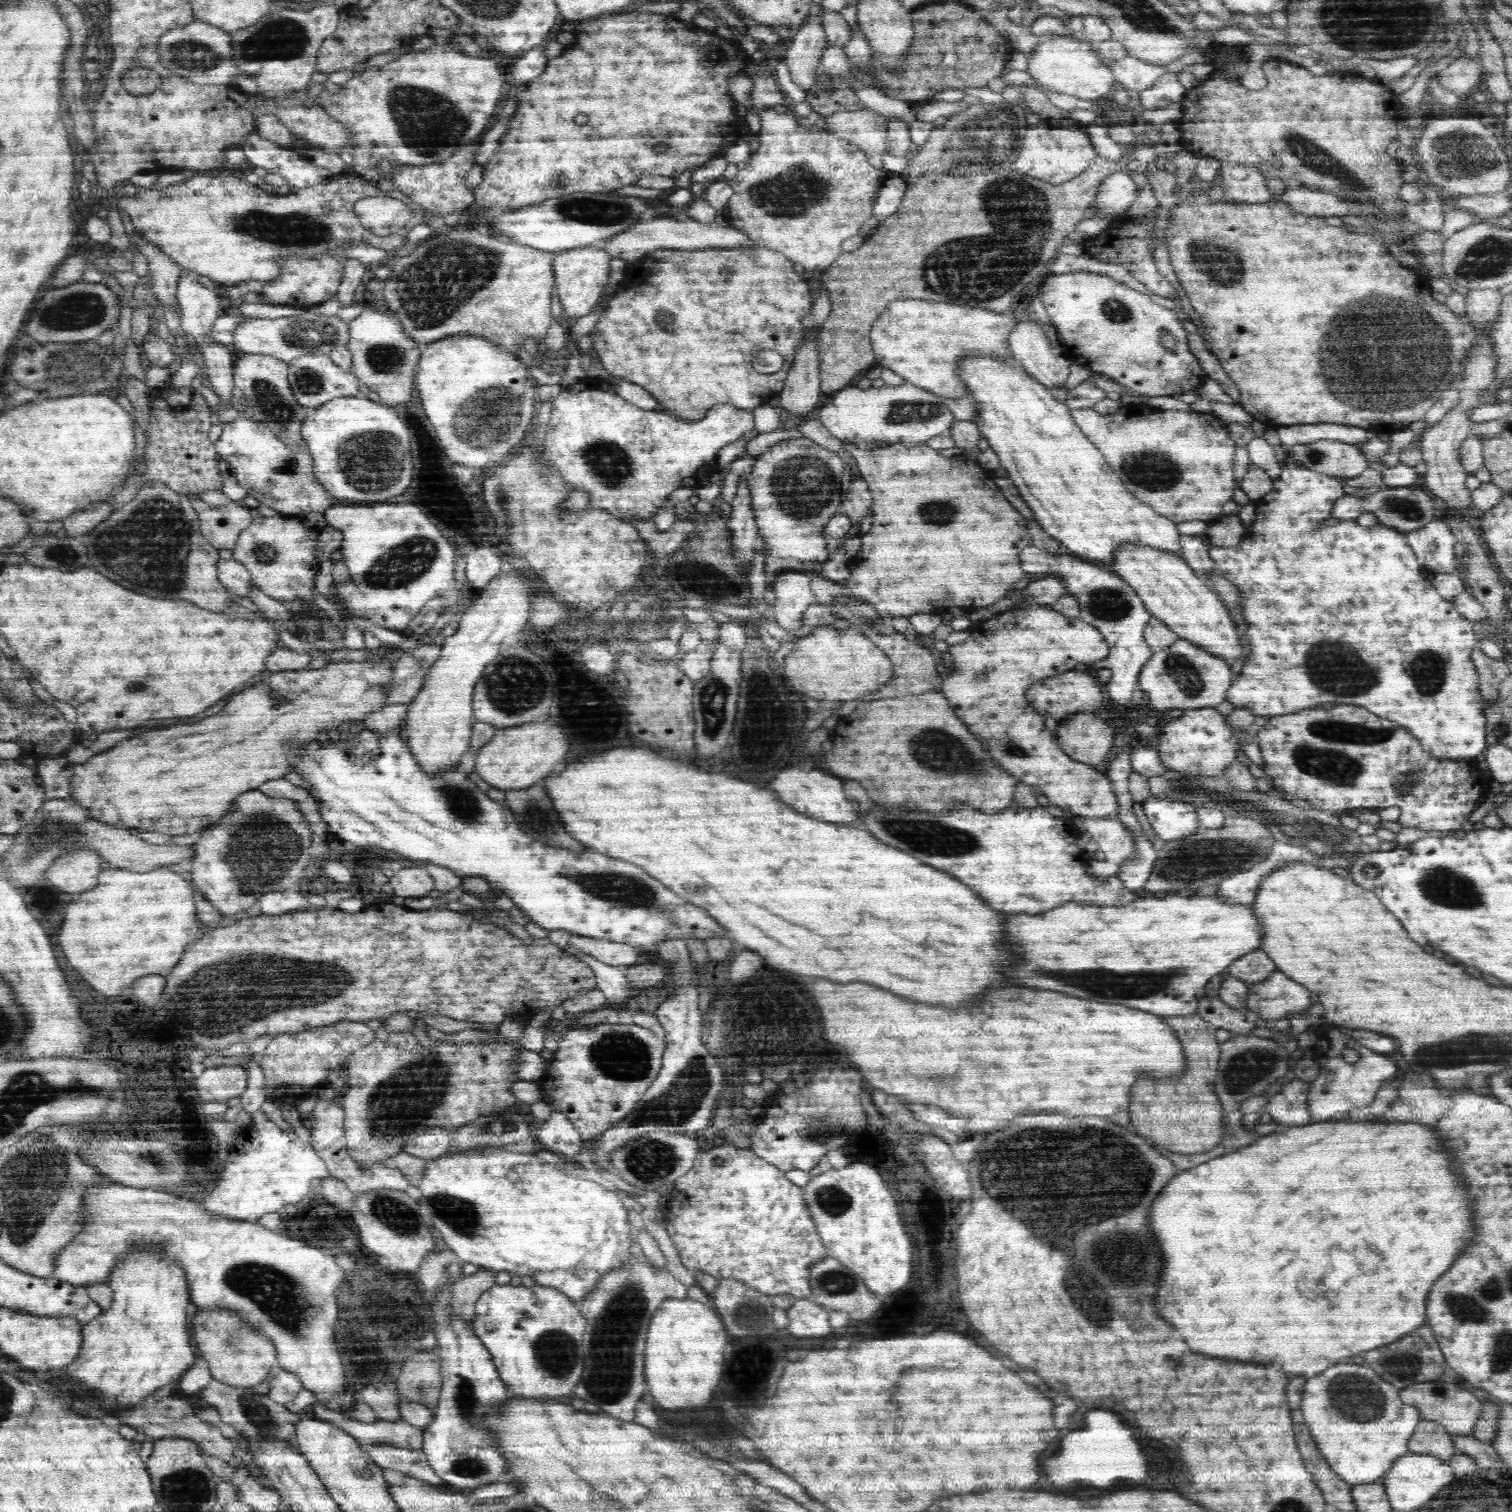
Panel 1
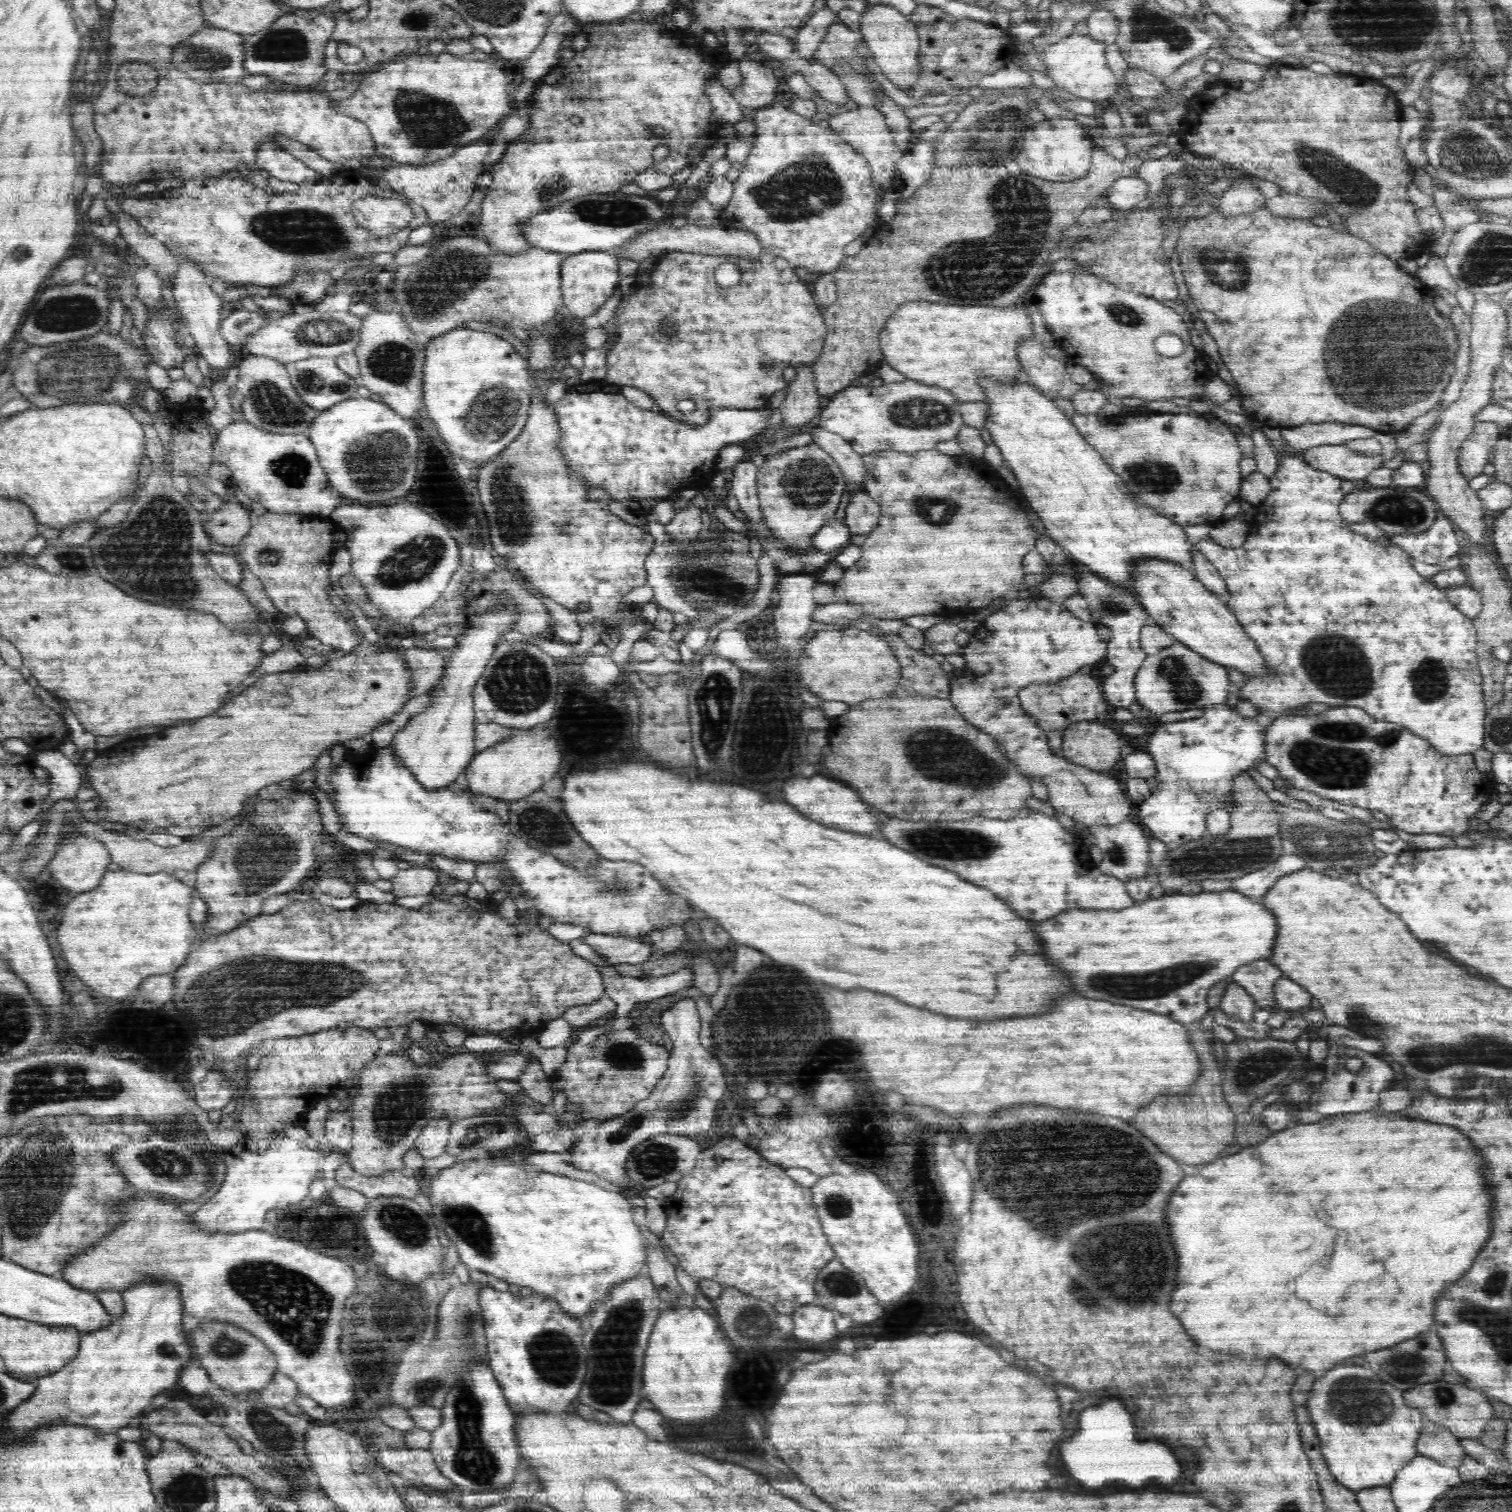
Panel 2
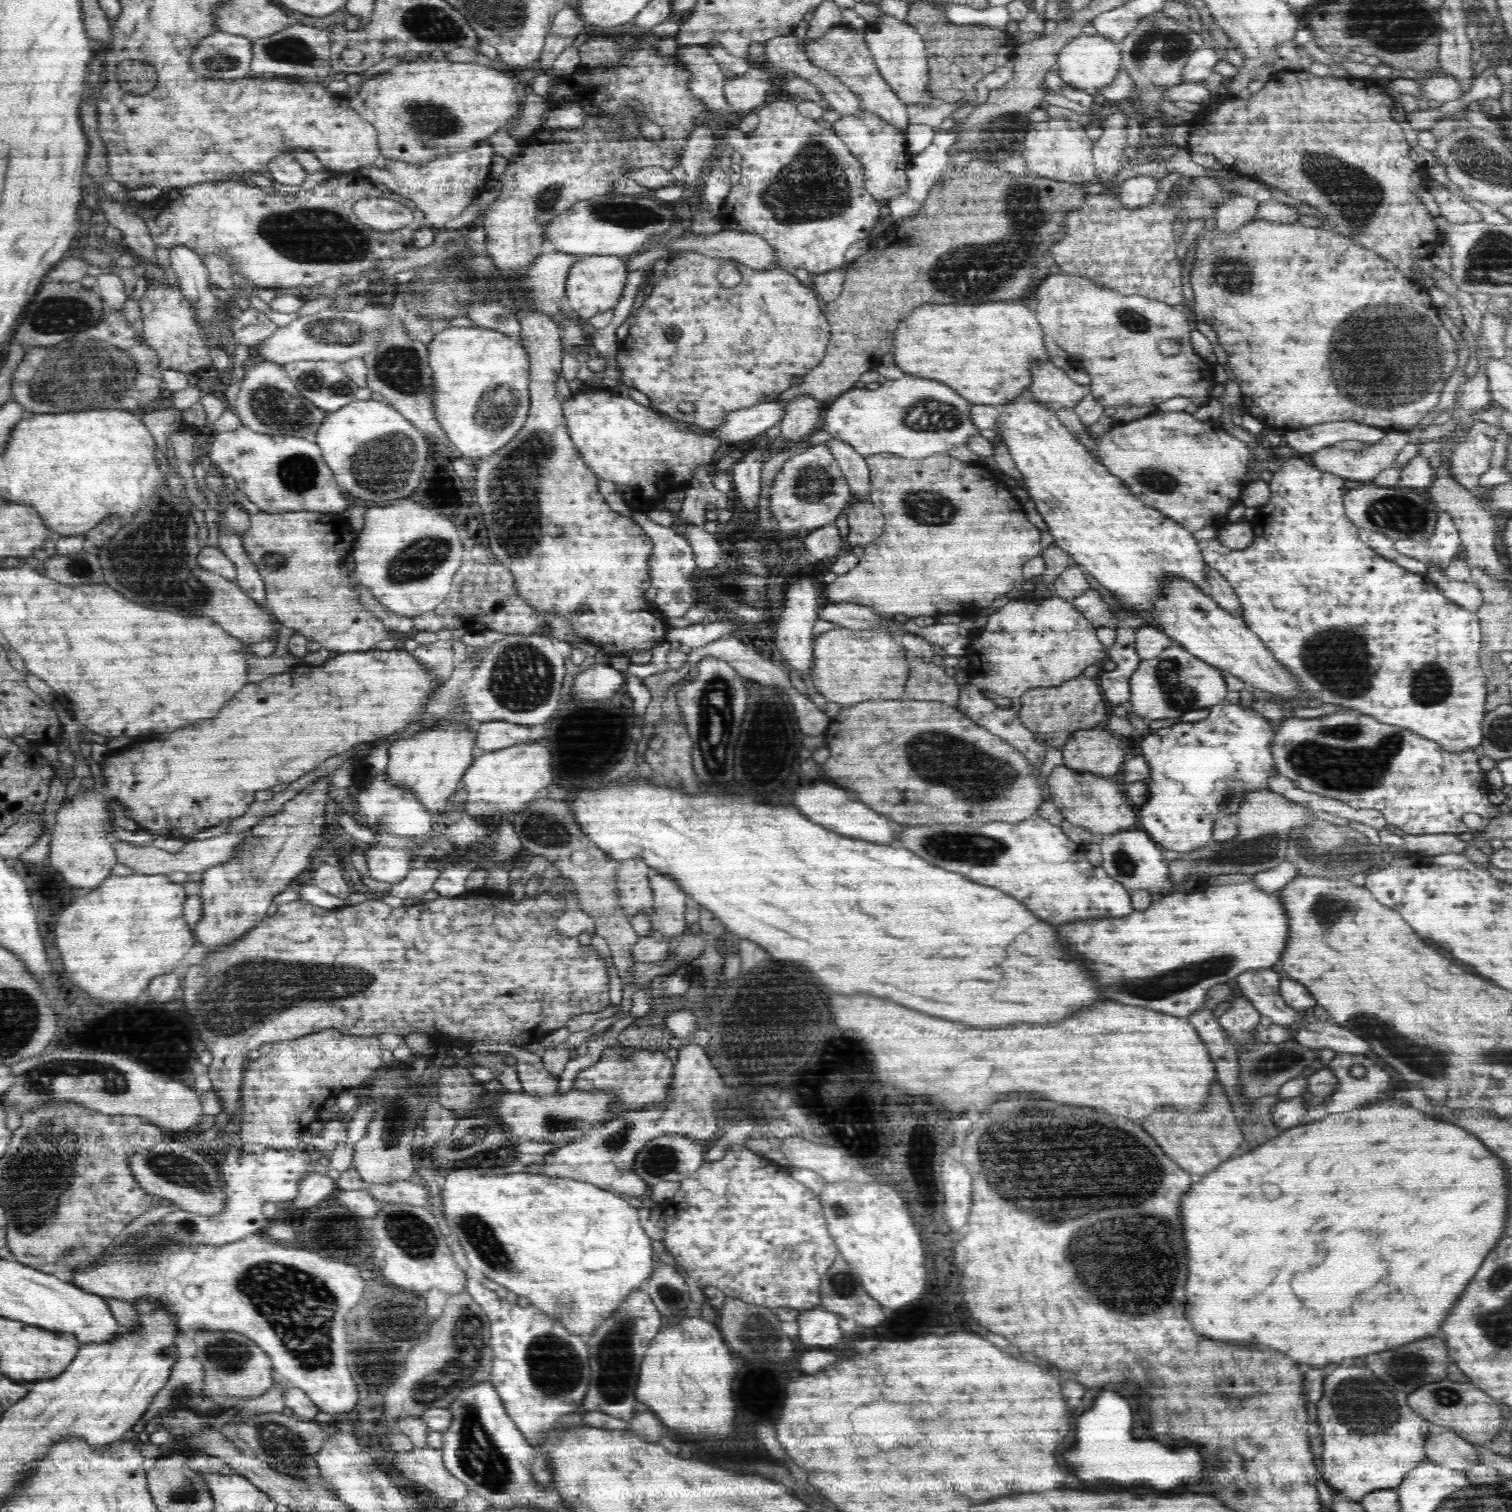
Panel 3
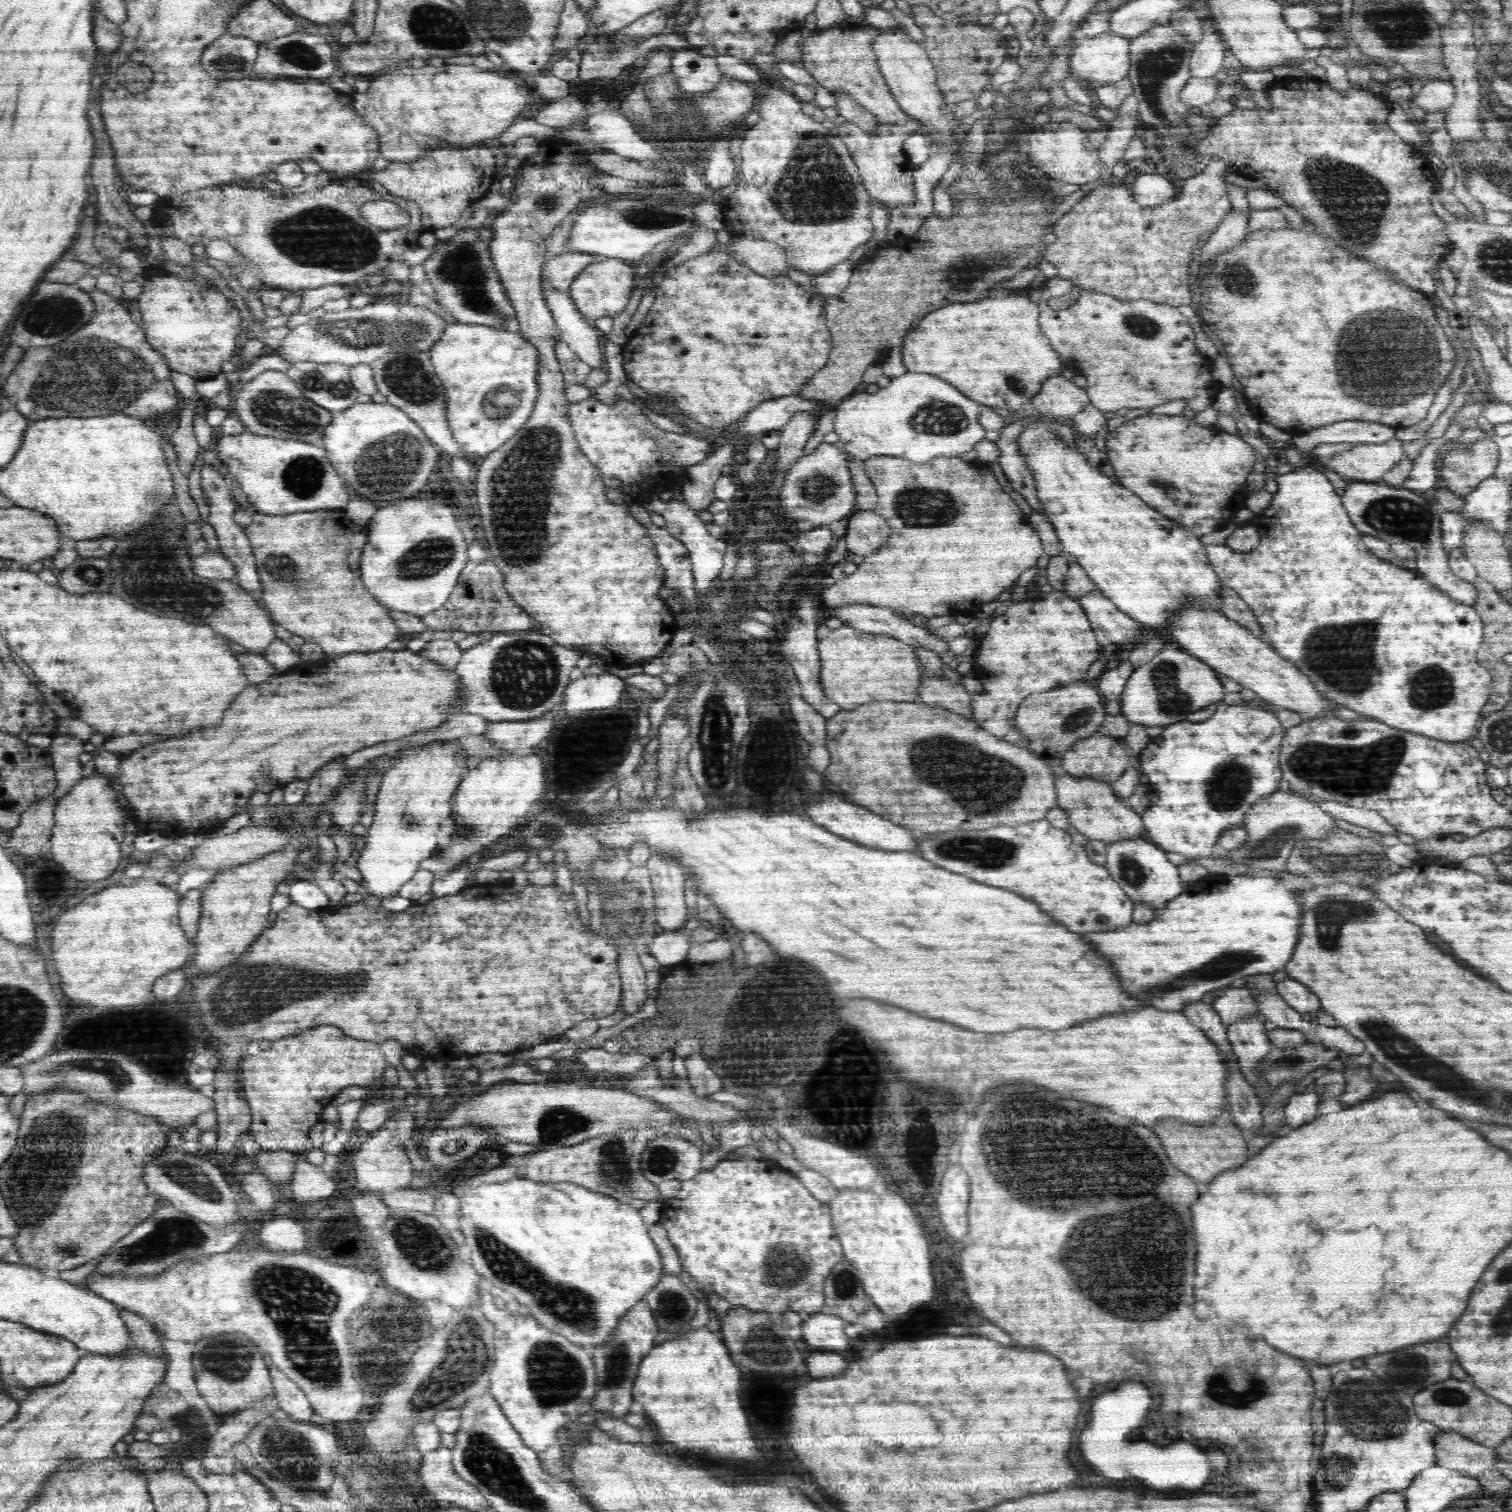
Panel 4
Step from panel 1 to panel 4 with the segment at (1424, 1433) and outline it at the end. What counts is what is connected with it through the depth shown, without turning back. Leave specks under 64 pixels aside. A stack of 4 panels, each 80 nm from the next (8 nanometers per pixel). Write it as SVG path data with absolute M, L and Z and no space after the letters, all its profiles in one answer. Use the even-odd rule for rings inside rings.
M1440 1431L1433 1439L1434 1456L1436 1462L1450 1470L1457 1470L1464 1475L1472 1478L1480 1478L1482 1474L1486 1474L1486 1470L1496 1467L1496 1450L1479 1445L1477 1442L1463 1437L1456 1432Z

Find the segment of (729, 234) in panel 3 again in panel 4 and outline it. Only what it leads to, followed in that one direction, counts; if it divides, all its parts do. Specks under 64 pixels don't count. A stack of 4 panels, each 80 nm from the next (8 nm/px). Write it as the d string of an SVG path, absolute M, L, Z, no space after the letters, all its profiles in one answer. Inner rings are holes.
M748 235L734 238L730 252L734 259L758 274L786 274L792 267L787 264L783 249L766 239L750 238Z

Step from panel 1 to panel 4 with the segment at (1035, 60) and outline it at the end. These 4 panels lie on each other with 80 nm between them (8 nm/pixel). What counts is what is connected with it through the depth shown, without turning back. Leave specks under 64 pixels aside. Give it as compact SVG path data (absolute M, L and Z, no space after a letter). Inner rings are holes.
M1104 33L1098 36L1075 42L1071 48L1070 55L1067 56L1067 68L1069 72L1074 72L1076 76L1088 78L1082 80L1087 84L1110 84L1128 77L1130 70L1130 42L1132 39L1127 39L1116 35L1116 33Z

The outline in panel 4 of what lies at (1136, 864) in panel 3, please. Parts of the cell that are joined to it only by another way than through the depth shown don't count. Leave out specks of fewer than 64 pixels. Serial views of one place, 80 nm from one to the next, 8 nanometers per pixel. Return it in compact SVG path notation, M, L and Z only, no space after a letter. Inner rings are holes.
M1142 836L1120 839L1106 843L1106 868L1114 879L1134 902L1150 904L1152 908L1162 906L1162 902L1170 902L1184 891L1179 877L1179 866L1174 865L1166 857L1166 851L1154 842Z

